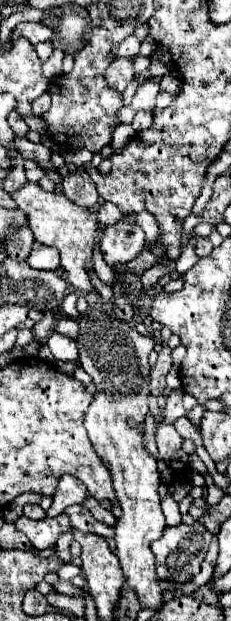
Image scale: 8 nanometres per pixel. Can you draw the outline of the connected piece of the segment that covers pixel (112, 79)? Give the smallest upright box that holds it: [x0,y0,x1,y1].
[105,58,135,92]

